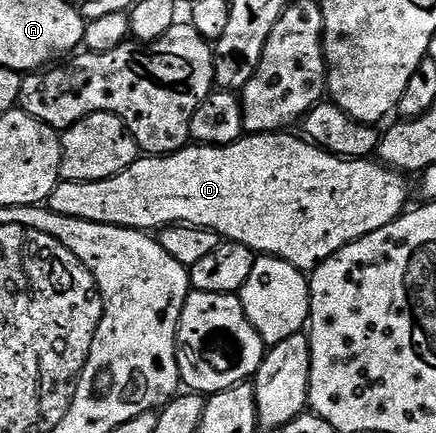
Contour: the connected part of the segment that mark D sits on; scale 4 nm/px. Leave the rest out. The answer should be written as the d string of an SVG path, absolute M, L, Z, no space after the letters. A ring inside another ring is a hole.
M288 131L278 133L254 133L245 135L239 141L229 145L197 145L189 144L177 153L170 153L166 157L144 155L137 159L128 169L123 169L118 175L101 181L65 181L61 180L54 187L54 191L48 196L47 208L52 209L58 215L66 215L83 221L93 221L103 225L117 225L123 229L138 229L141 231L159 231L165 225L197 225L214 230L221 239L228 243L247 245L253 253L265 257L280 257L283 261L289 261L294 268L301 271L311 271L320 265L330 255L334 255L342 247L350 242L362 239L374 231L389 225L395 221L401 213L405 212L408 201L408 185L403 176L397 170L389 169L383 164L372 159L349 159L347 157L335 157L325 149L320 149L307 139L299 136L291 137Z

